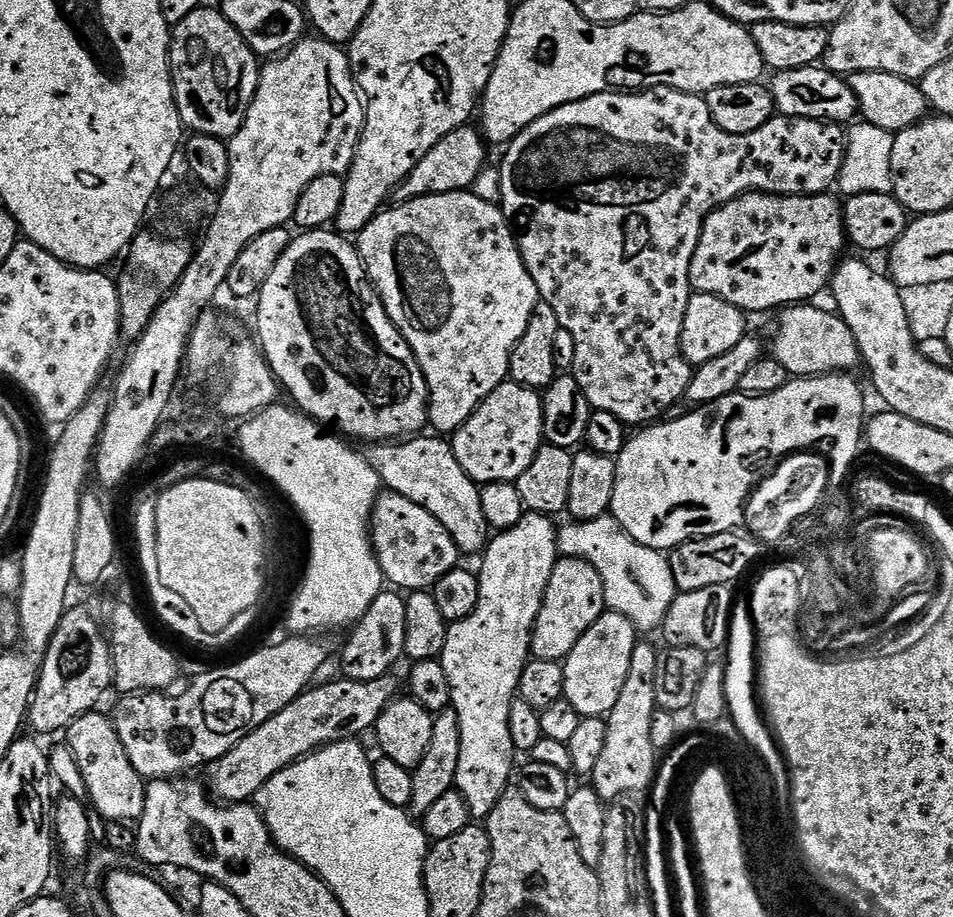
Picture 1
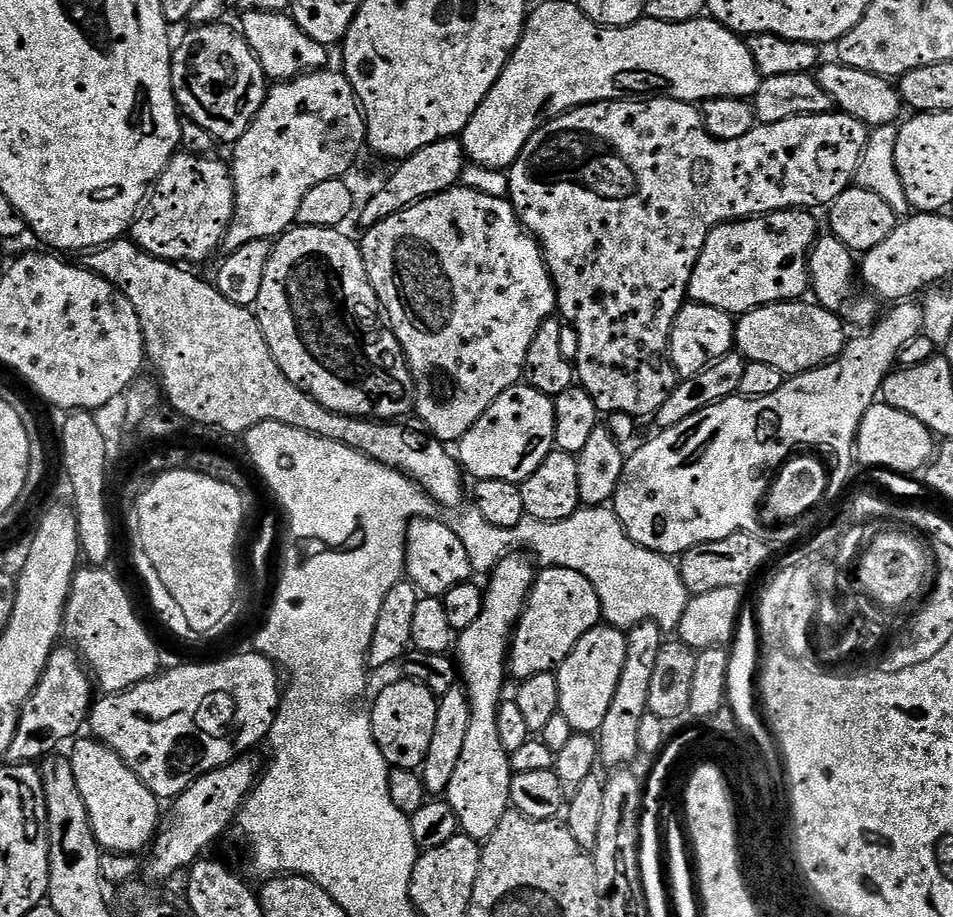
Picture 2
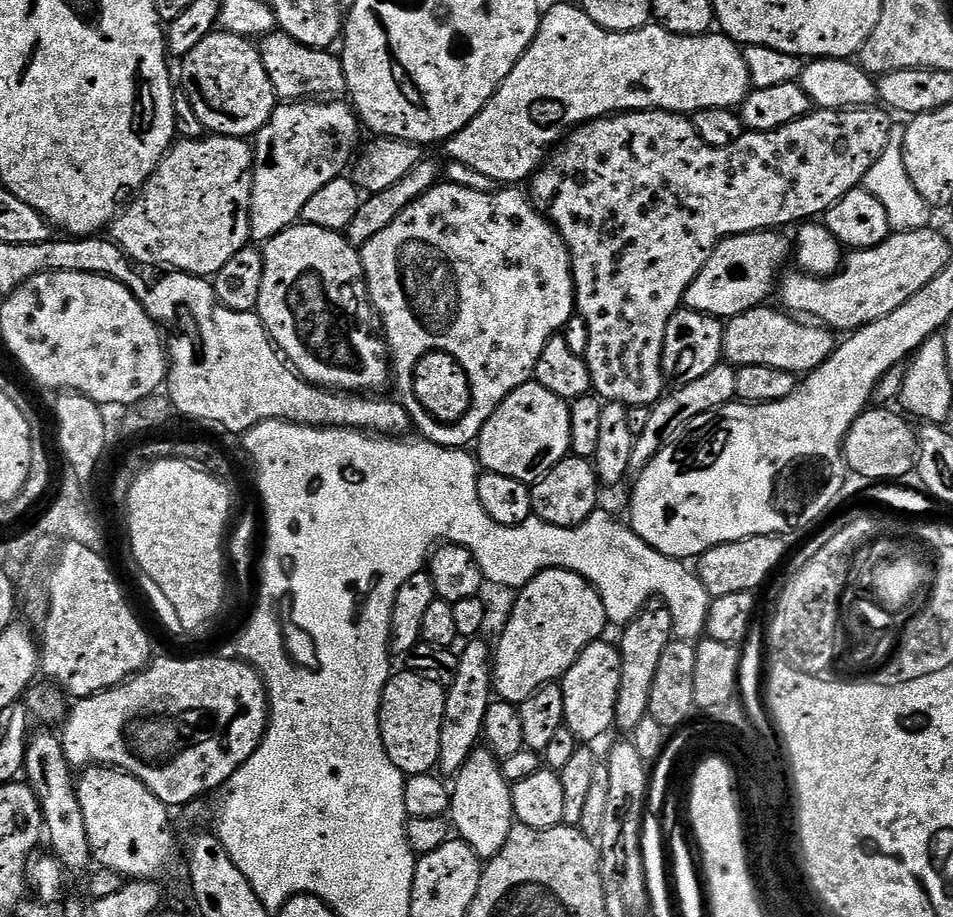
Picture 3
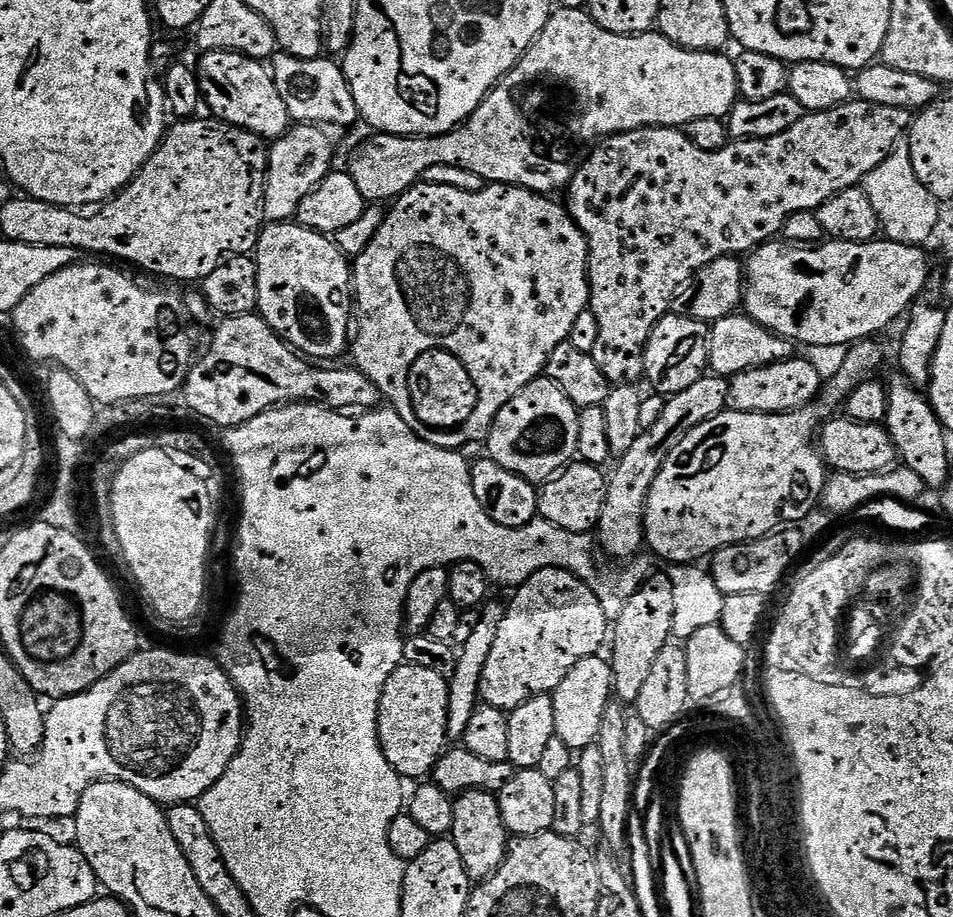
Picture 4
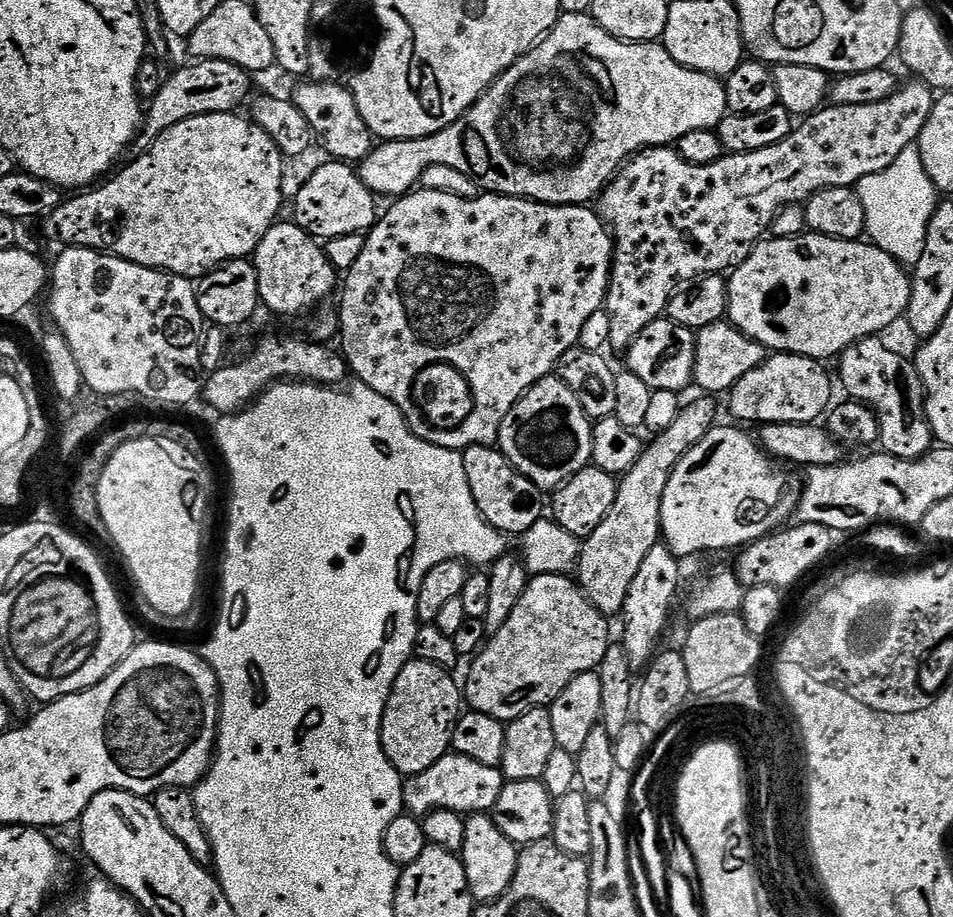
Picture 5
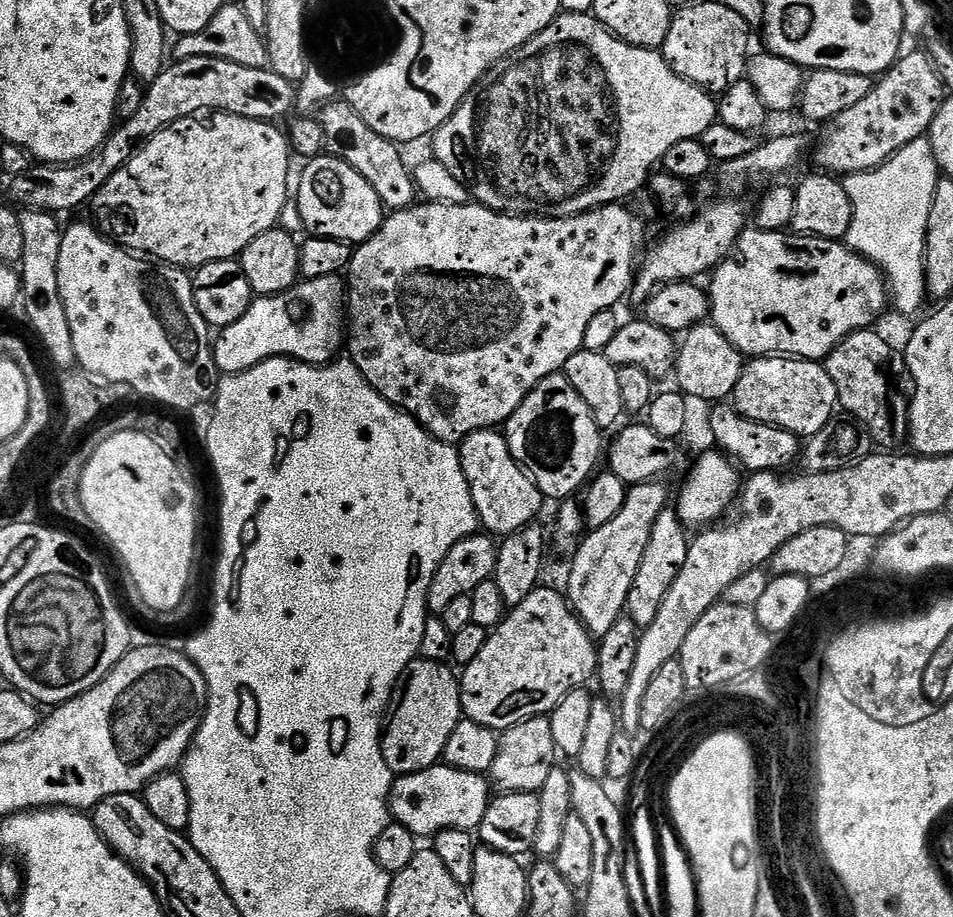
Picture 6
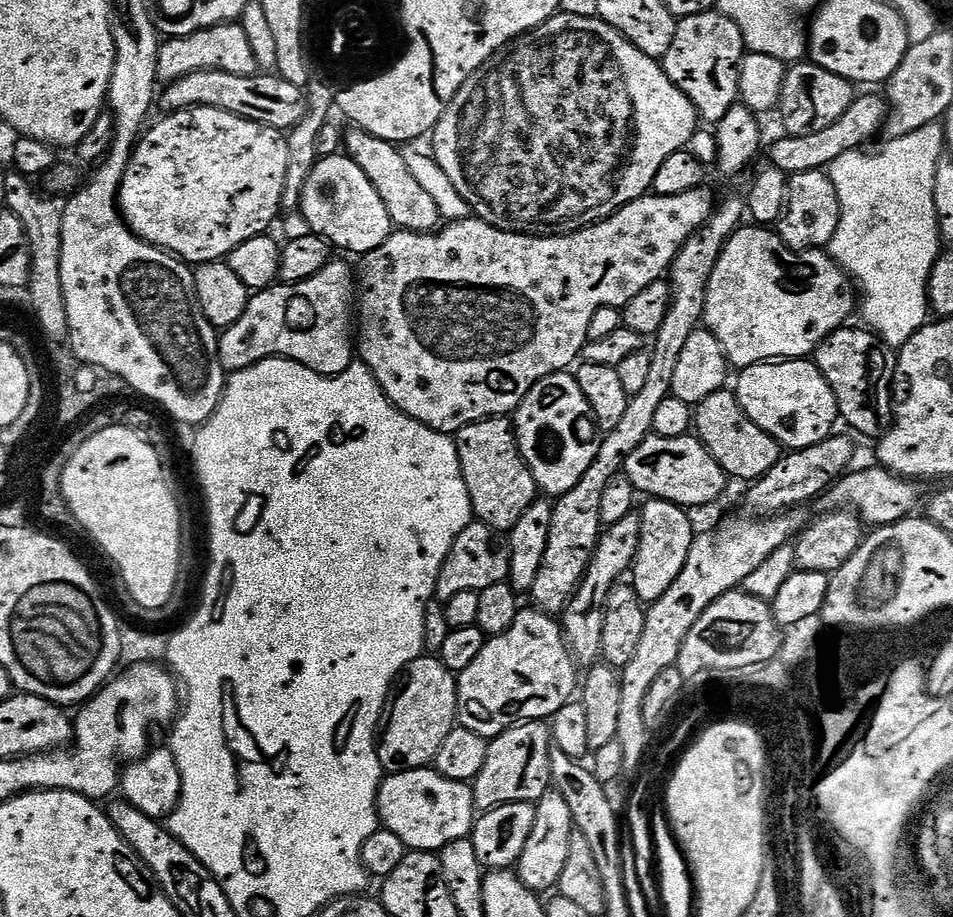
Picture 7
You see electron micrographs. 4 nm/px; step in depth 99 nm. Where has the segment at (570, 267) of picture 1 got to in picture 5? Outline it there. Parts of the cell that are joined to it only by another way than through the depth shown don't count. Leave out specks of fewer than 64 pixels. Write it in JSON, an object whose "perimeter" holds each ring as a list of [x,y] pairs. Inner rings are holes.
{"perimeter":[[[911,82],[905,86],[897,87],[896,93],[882,102],[870,102],[870,106],[842,106],[832,104],[825,106],[818,112],[812,113],[803,122],[797,123],[792,132],[782,142],[774,142],[774,146],[766,146],[762,150],[753,152],[734,152],[725,154],[718,162],[710,162],[710,166],[694,166],[686,162],[675,147],[665,146],[662,148],[645,148],[643,152],[637,152],[624,167],[616,173],[616,177],[607,184],[604,191],[598,197],[598,211],[601,220],[608,226],[612,233],[614,251],[612,254],[612,276],[608,279],[608,298],[604,301],[603,311],[610,314],[610,345],[613,349],[626,350],[650,322],[661,319],[668,311],[668,303],[672,301],[677,291],[686,284],[700,279],[702,276],[715,276],[717,274],[731,273],[751,254],[752,249],[761,243],[769,235],[772,223],[780,209],[787,204],[804,204],[815,193],[827,188],[851,188],[860,183],[862,178],[870,174],[878,174],[886,170],[896,159],[902,150],[913,147],[919,141],[922,134],[922,126],[926,126],[926,118],[930,118],[930,110],[937,102],[933,89],[923,82]]]}

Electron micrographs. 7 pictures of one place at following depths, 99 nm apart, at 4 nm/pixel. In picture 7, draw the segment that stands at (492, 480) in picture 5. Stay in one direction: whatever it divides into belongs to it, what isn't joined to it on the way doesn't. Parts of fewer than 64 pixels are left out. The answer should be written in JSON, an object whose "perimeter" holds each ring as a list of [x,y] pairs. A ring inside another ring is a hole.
{"perimeter":[[[492,416],[466,426],[455,433],[454,439],[473,517],[501,534],[511,532],[518,518],[522,518],[538,498],[536,483],[516,441],[513,421],[508,416]]]}

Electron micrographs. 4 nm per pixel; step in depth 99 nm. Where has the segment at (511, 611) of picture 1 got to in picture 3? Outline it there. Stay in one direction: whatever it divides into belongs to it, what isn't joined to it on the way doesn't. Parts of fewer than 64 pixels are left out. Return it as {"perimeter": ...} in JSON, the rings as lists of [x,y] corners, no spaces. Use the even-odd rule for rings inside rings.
{"perimeter":[[[480,746],[470,754],[470,758],[462,765],[451,785],[452,807],[450,824],[455,835],[464,840],[474,850],[481,861],[487,862],[502,850],[506,838],[514,827],[512,815],[512,784],[504,777],[501,761]]]}

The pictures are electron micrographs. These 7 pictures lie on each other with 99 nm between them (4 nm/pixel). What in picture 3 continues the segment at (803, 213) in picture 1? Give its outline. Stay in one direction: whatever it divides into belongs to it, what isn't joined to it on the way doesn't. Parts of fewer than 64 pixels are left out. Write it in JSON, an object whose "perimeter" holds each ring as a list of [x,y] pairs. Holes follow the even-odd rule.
{"perimeter":[[[780,230],[751,232],[731,236],[706,258],[706,266],[698,270],[694,282],[684,295],[683,307],[708,316],[731,318],[751,308],[761,307],[768,295],[773,295],[781,275],[780,267],[790,260],[790,240]]]}

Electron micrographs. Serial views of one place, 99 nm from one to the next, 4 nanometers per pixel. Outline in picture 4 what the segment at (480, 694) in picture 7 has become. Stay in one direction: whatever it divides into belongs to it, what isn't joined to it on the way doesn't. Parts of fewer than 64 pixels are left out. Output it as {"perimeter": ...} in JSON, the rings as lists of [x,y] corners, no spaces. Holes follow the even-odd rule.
{"perimeter":[[[565,568],[537,570],[515,592],[516,597],[507,601],[504,617],[498,626],[498,638],[494,642],[494,650],[490,650],[490,658],[486,658],[486,670],[480,683],[483,703],[505,710],[522,706],[522,702],[535,696],[555,692],[562,678],[566,678],[566,674],[570,674],[570,670],[574,670],[574,666],[584,658],[597,655],[610,636],[610,622],[606,618],[606,610],[602,610],[602,602],[598,602],[590,585]]]}

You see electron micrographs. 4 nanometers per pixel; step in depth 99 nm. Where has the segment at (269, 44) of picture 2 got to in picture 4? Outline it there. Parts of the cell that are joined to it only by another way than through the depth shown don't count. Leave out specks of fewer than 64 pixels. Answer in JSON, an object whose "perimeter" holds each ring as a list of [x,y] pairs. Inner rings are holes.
{"perimeter":[[[277,51],[270,61],[270,71],[272,80],[278,86],[278,94],[282,94],[282,102],[286,102],[289,117],[293,121],[348,128],[355,120],[361,119],[358,106],[354,102],[354,94],[344,77],[343,67],[335,59],[303,60],[294,58],[289,52]]]}

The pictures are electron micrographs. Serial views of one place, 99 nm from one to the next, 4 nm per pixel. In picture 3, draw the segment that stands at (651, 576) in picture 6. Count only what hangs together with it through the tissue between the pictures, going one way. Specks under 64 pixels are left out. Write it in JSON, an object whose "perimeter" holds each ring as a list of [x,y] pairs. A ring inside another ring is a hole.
{"perimeter":[[[657,598],[649,600],[639,614],[630,623],[623,625],[624,632],[618,639],[620,649],[620,685],[616,703],[615,727],[633,730],[644,716],[648,715],[650,704],[650,686],[654,684],[654,673],[658,670],[658,661],[662,650],[674,639],[672,615],[670,610]]]}

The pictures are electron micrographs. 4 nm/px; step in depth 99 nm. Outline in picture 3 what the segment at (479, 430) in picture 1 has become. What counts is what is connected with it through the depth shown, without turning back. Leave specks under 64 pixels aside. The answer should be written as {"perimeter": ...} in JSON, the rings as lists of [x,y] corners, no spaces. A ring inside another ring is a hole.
{"perimeter":[[[535,382],[518,386],[518,390],[500,403],[498,410],[490,414],[486,426],[482,426],[474,445],[479,467],[484,472],[506,474],[506,478],[521,480],[529,486],[558,466],[571,450],[569,401],[550,394],[546,386]]]}

